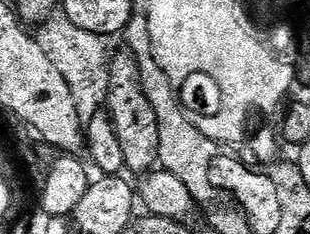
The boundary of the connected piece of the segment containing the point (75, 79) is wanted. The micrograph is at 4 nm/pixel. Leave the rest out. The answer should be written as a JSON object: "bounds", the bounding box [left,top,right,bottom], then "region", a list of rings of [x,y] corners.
{"bounds":[39,17,111,121],"region":[[[64,17],[46,19],[40,31],[39,42],[43,53],[47,53],[55,69],[63,73],[63,81],[67,81],[71,89],[71,97],[75,97],[78,113],[82,120],[88,121],[106,106],[109,97],[111,50],[109,51],[108,45],[105,44],[108,43],[106,36],[87,33],[87,29],[79,29],[79,25]]]}

